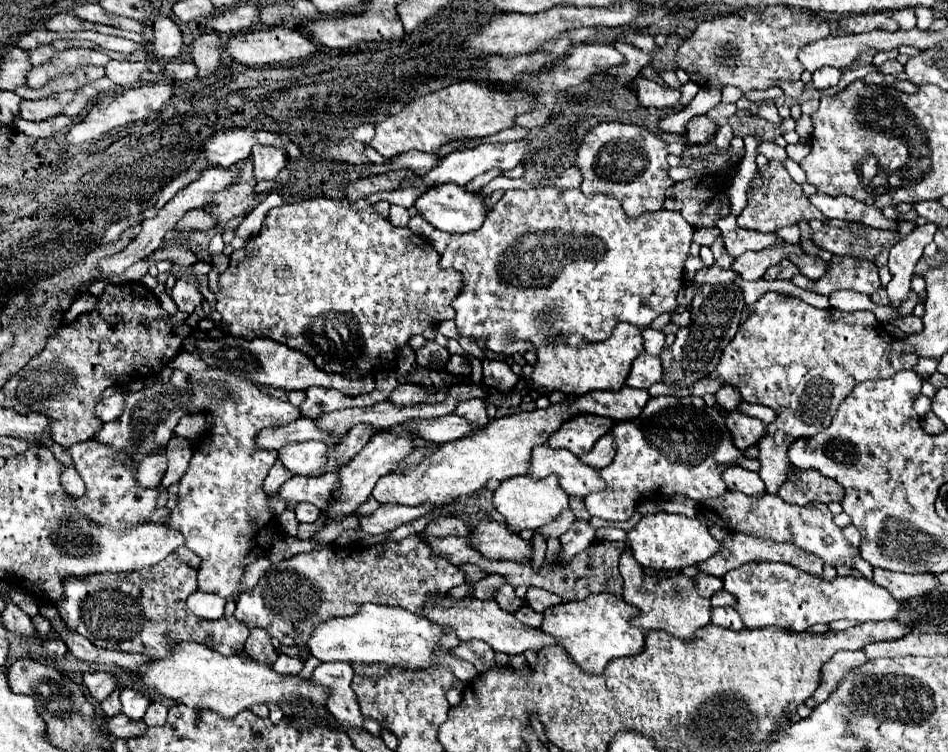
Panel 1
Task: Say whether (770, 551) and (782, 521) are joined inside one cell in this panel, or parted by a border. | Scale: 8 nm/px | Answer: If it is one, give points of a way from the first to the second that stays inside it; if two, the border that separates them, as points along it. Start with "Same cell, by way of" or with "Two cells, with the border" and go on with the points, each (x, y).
Two cells, with the border (730, 533), (744, 533), (744, 535), (752, 537), (772, 539), (776, 543), (790, 542), (801, 547), (804, 551), (817, 555), (824, 563), (835, 566)

